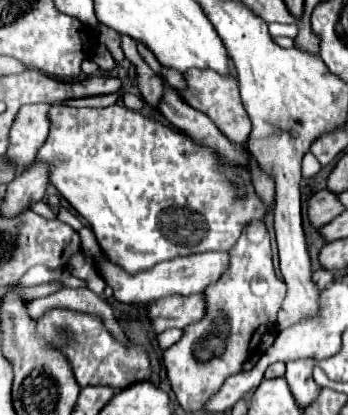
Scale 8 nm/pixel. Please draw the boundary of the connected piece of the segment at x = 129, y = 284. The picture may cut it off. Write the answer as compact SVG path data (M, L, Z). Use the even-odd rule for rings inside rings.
M205 252L205 254L185 256L185 258L173 258L173 260L157 264L155 268L141 272L137 276L123 272L119 266L111 264L107 258L103 258L103 262L99 264L99 270L101 270L105 282L113 288L115 298L125 304L147 304L151 300L159 300L159 298L173 296L173 294L189 296L189 294L203 292L209 284L215 284L227 272L227 268L229 268L227 252Z

